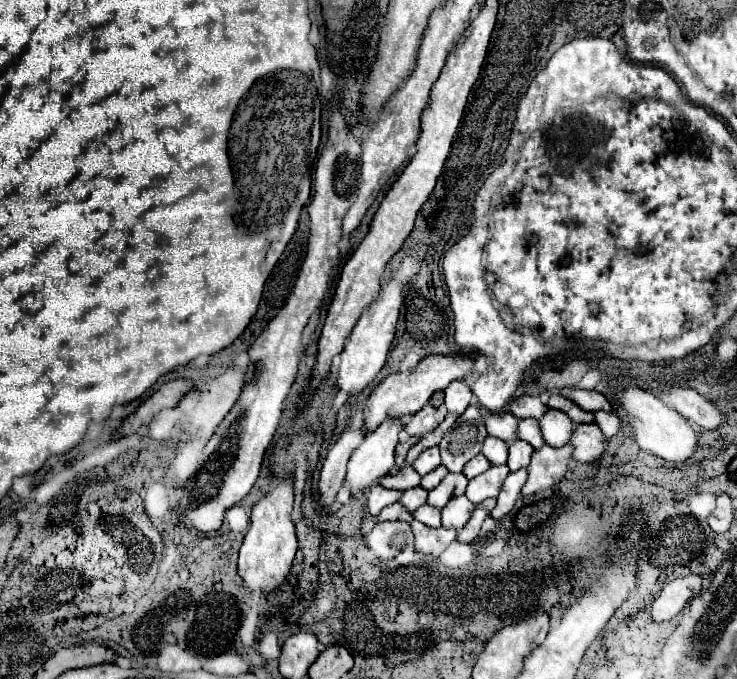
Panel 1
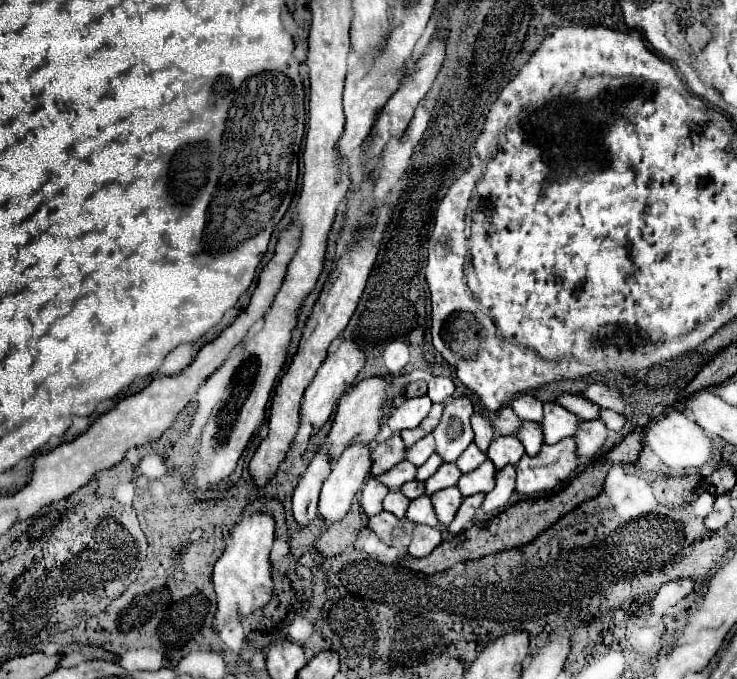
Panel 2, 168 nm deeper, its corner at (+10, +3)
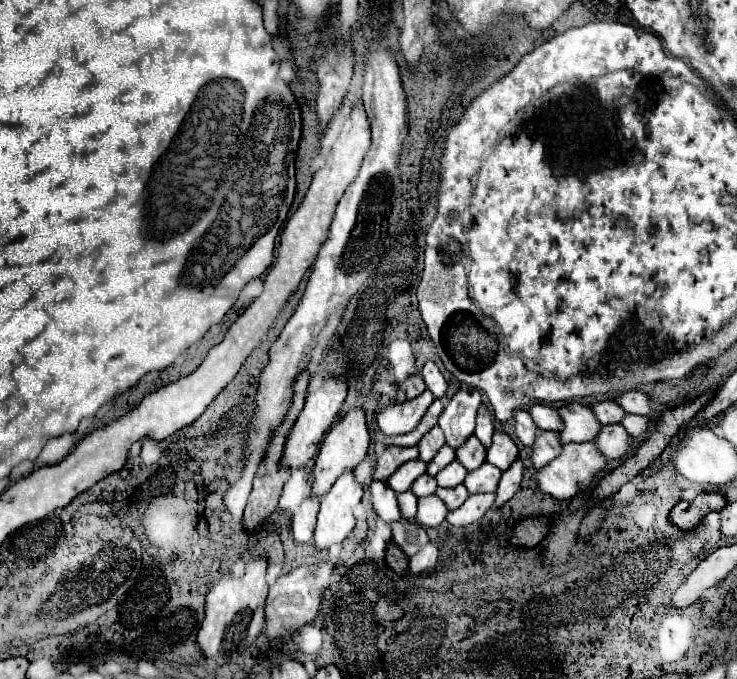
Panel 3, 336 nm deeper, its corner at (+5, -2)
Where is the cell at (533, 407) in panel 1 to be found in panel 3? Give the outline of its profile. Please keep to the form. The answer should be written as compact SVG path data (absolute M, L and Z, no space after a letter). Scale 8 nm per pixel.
M535 404L527 412L531 414L531 418L537 424L537 428L541 428L541 430L555 430L555 432L563 430L563 422L559 420L559 414L557 414L555 408L545 406L545 404Z

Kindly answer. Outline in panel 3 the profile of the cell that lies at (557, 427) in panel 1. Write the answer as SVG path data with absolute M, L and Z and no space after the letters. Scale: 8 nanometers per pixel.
M571 402L559 408L559 416L565 424L565 428L559 432L561 444L569 442L591 442L599 434L599 420L595 420L595 414L589 406Z

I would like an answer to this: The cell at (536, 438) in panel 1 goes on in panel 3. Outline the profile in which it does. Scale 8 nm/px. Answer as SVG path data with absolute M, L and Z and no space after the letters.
M539 432L535 444L531 446L533 466L541 468L543 464L549 464L549 460L559 456L559 448L559 432Z

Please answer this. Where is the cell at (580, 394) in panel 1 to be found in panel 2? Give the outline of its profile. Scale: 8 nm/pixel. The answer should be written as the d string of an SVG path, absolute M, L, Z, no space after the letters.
M594 383L590 385L584 393L582 393L586 399L590 399L592 403L600 405L602 409L614 409L618 413L624 413L626 411L626 405L622 401L622 395L612 391L608 385L604 383Z

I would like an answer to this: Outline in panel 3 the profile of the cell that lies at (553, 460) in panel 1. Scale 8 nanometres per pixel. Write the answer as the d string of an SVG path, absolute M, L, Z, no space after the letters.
M593 442L583 444L565 444L561 454L551 460L547 466L537 470L537 486L541 492L557 498L557 500L569 500L579 492L585 492L591 486L591 480L605 468L607 460L605 456L595 448Z

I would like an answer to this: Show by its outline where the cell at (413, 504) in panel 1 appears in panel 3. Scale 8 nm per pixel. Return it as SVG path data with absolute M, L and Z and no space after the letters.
M423 474L415 480L415 484L411 486L411 492L417 496L417 498L423 498L423 496L431 496L433 492L437 490L437 482L433 476L429 474Z

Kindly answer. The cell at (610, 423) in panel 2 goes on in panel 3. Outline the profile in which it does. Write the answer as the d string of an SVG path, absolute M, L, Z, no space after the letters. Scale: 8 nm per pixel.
M627 414L627 416L621 420L621 426L627 430L629 436L637 438L637 436L641 436L641 434L649 428L649 418L637 416L637 414Z

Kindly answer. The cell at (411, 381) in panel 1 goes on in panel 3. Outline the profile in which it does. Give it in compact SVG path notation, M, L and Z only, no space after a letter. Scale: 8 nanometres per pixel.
M351 408L339 424L335 424L329 434L325 436L321 448L319 448L319 456L315 460L315 482L313 482L313 494L315 496L323 496L333 484L335 480L341 476L343 470L353 470L359 462L365 460L367 450L371 444L371 434L365 422L365 410L363 408Z

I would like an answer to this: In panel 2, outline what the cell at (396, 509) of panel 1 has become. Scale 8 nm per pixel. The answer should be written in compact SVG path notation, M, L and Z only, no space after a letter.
M390 491L384 499L384 511L394 513L396 517L404 517L408 511L408 503L410 499L406 499L406 495L402 495L400 491Z

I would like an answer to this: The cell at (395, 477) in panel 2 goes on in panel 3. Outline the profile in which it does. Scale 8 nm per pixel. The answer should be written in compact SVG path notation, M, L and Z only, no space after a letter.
M411 460L411 462L405 462L401 468L397 468L397 472L387 480L387 484L399 494L399 492L407 492L411 488L411 484L421 476L425 474L425 464L421 460Z

